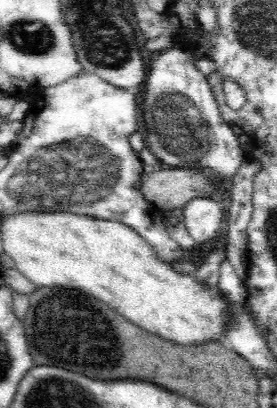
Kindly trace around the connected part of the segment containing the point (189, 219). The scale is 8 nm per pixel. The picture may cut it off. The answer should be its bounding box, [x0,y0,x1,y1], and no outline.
[181,197,223,244]

